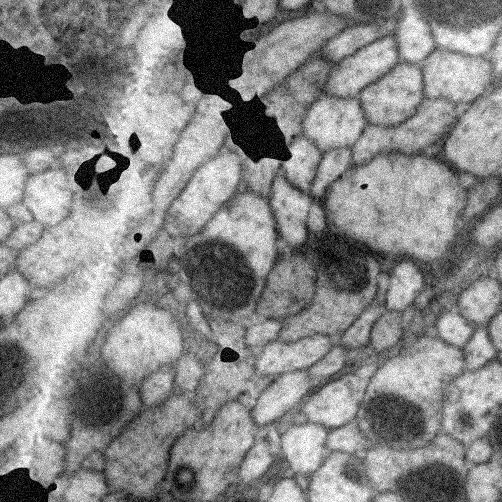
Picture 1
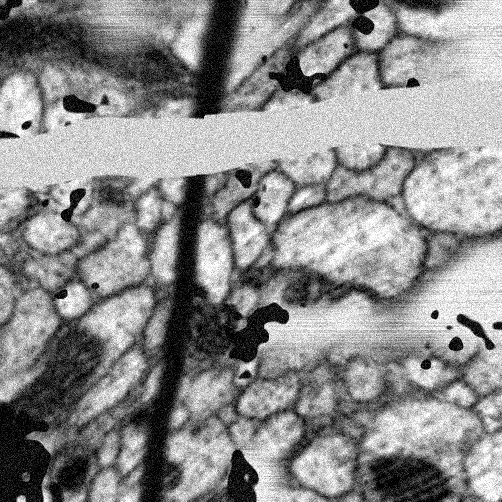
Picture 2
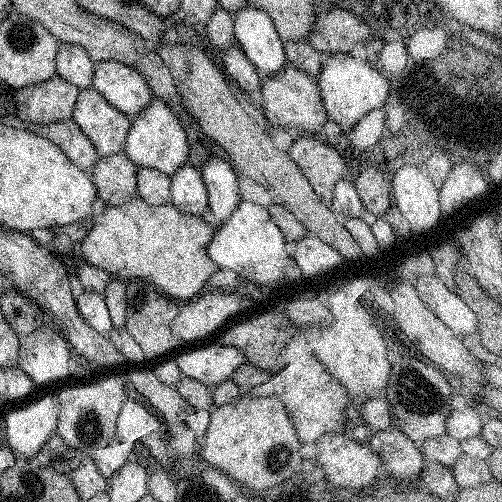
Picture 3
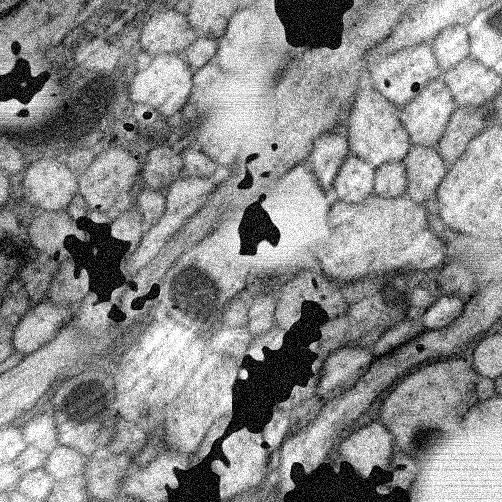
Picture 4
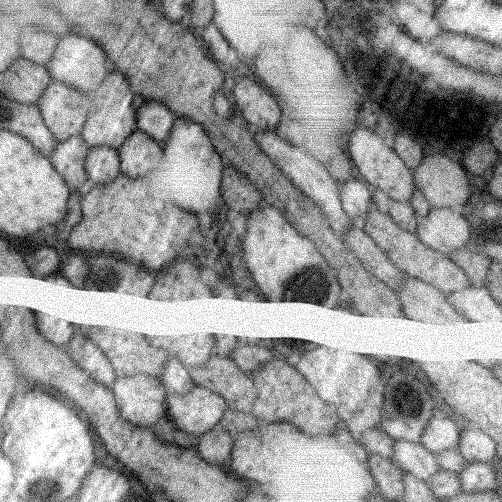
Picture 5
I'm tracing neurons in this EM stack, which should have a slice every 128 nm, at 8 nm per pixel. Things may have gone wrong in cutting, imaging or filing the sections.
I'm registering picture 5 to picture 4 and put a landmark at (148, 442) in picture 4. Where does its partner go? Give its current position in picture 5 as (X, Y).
(364, 439)

